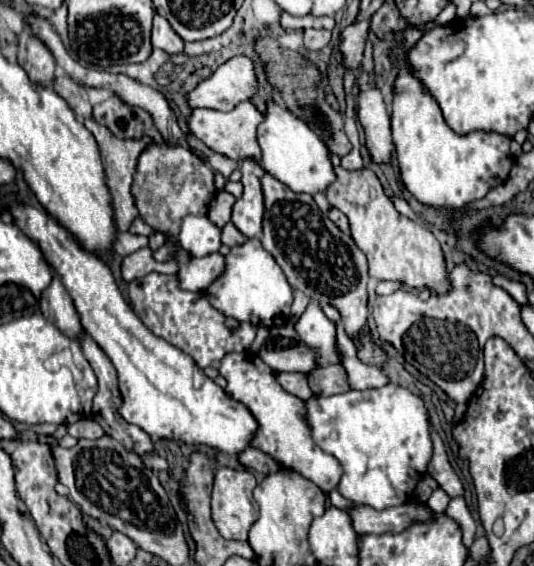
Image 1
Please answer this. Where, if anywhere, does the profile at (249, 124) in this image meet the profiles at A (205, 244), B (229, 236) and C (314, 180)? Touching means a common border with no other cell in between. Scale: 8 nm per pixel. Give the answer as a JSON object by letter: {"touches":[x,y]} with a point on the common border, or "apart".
{"A":"apart","B":"apart","C":{"touches":[257,138]}}

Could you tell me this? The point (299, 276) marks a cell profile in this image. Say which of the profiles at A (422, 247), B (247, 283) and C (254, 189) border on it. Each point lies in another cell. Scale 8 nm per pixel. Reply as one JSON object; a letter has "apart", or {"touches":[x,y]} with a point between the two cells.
{"A":{"touches":[363,253]},"B":{"touches":[277,263]},"C":{"touches":[264,205]}}

